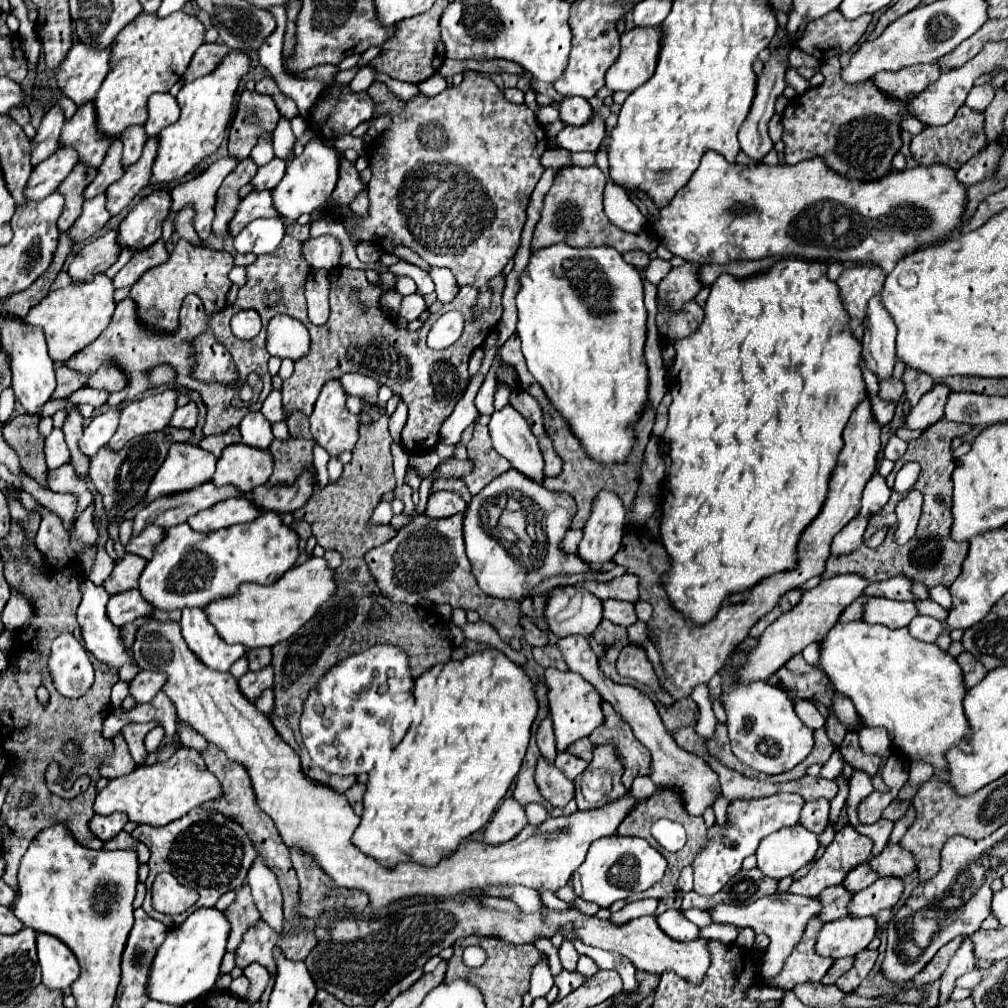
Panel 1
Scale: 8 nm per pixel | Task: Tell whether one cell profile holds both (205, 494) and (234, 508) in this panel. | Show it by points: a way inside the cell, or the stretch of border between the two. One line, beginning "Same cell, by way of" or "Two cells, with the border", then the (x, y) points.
Two cells, with the border (188, 522), (190, 517), (201, 513), (204, 509), (209, 509), (212, 505), (224, 499), (251, 498)

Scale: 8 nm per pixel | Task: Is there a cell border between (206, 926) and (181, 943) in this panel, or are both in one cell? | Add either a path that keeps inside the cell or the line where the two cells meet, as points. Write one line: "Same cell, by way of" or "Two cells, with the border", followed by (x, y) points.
Same cell, by way of (196, 938)

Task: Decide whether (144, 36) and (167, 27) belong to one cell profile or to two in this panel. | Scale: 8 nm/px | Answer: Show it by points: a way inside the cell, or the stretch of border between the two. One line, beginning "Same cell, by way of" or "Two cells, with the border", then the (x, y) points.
Same cell, by way of (155, 32)

